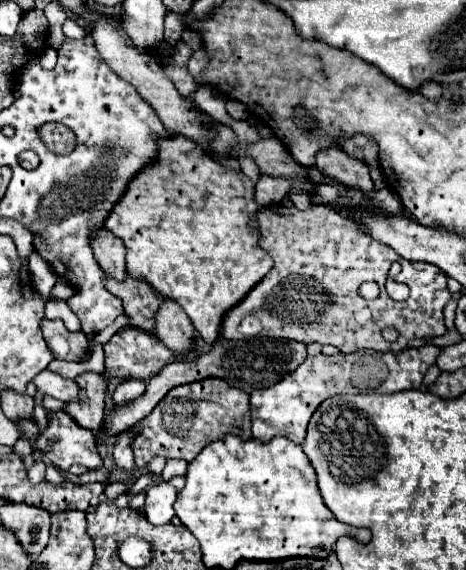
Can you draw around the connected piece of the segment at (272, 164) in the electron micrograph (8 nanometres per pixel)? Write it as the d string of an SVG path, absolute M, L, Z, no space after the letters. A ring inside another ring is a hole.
M277 137L253 143L249 147L249 155L255 159L259 171L265 175L299 177L303 173L303 167L291 157L291 153Z

